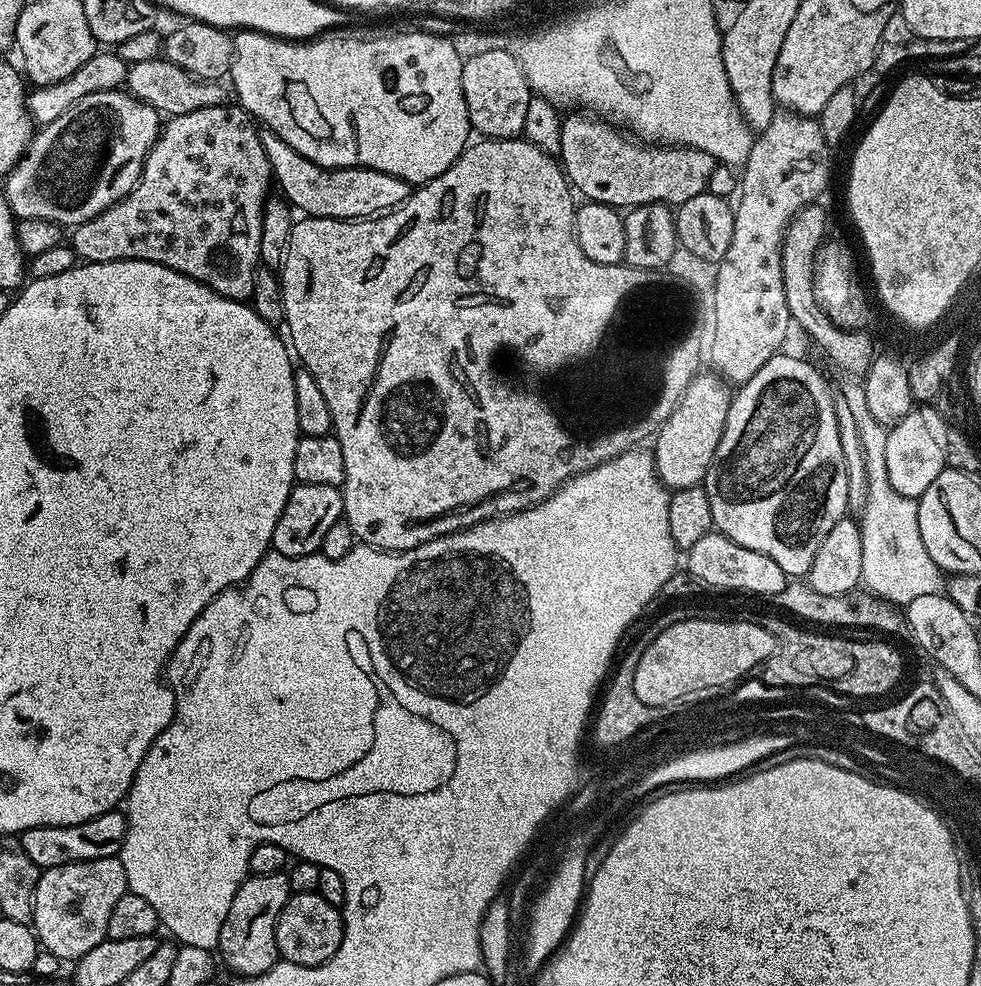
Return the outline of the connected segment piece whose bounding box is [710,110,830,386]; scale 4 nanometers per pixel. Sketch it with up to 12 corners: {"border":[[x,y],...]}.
{"border":[[784,110],[751,141],[718,261],[710,364],[745,384],[792,320],[788,223],[821,199],[828,152]]}

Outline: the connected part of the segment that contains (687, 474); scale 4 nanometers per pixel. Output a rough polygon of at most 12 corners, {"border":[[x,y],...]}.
{"border":[[712,370],[654,437],[665,488],[703,485],[732,405]]}

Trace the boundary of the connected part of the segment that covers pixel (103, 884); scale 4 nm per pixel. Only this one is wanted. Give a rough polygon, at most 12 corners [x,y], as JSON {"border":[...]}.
{"border":[[119,855],[43,869],[41,949],[81,960],[127,891]]}

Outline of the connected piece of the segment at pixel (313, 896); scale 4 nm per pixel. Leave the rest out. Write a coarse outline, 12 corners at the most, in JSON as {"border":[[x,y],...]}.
{"border":[[293,892],[276,923],[281,957],[324,964],[344,918],[320,893]]}

